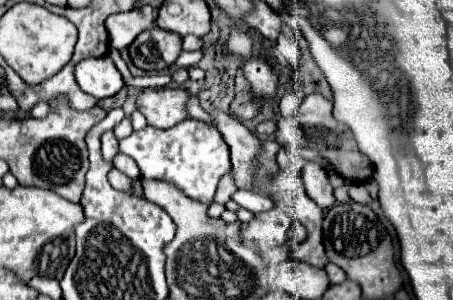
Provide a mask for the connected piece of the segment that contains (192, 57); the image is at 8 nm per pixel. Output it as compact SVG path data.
M183 52L183 54L175 60L175 66L177 66L177 68L191 68L191 66L195 66L201 58L203 58L203 52Z

